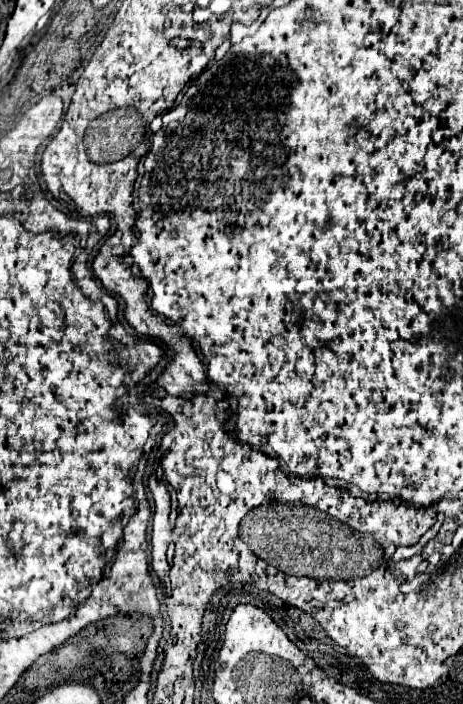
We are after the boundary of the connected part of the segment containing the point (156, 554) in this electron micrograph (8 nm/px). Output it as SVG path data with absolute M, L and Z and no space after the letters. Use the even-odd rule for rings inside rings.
M155 473L148 479L148 489L156 492L154 496L154 524L152 524L152 566L158 572L158 578L164 578L168 572L168 562L166 562L166 550L172 542L172 526L170 526L170 490L165 482L159 480Z

